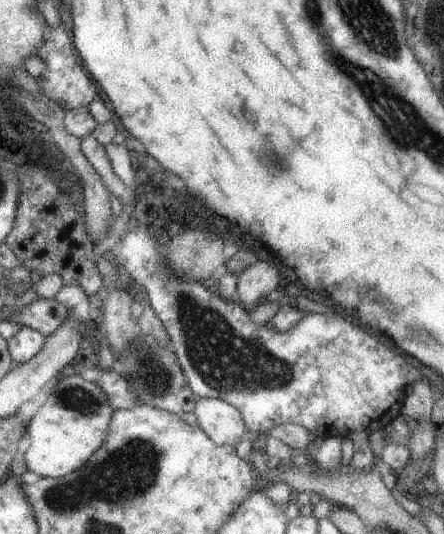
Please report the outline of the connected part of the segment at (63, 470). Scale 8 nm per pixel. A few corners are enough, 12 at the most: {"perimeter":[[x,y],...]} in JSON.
{"perimeter":[[60,376],[26,425],[24,465],[61,478],[104,443],[114,409]]}

